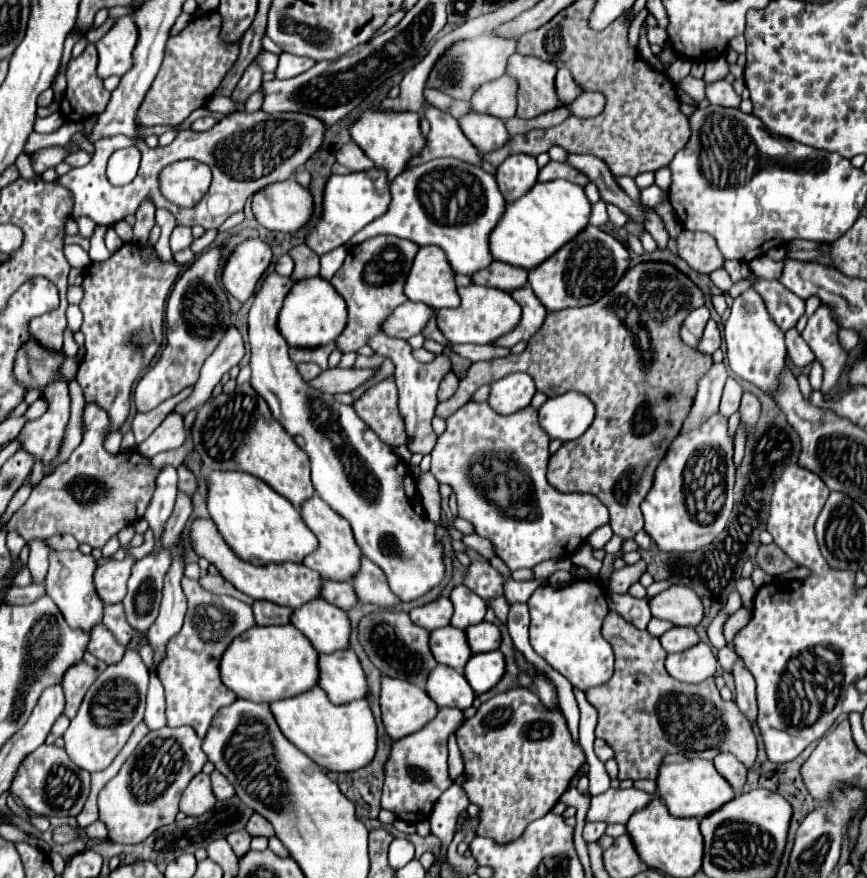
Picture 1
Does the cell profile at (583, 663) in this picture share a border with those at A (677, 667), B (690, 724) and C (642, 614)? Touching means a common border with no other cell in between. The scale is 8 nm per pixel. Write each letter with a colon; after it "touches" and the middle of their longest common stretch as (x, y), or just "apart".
A: apart
B: touches (612, 653)
C: touches (607, 602)

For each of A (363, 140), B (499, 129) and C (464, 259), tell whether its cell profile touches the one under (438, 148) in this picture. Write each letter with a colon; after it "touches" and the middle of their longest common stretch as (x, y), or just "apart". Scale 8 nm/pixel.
A: touches (420, 150)
B: touches (467, 139)
C: touches (450, 156)

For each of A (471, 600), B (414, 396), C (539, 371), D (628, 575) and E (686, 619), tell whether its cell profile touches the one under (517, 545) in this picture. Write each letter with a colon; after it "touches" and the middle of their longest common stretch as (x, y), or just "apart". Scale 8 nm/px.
A: apart
B: touches (434, 445)
C: touches (575, 492)
D: apart
E: apart

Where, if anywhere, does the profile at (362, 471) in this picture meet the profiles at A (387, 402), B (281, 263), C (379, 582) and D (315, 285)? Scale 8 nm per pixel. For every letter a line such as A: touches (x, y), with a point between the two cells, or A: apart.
A: touches (369, 427)
B: touches (280, 274)
C: touches (383, 576)
D: touches (278, 316)

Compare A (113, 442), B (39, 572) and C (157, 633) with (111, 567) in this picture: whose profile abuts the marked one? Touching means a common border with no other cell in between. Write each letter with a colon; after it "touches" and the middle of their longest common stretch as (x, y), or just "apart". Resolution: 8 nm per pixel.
A: apart
B: apart
C: apart

